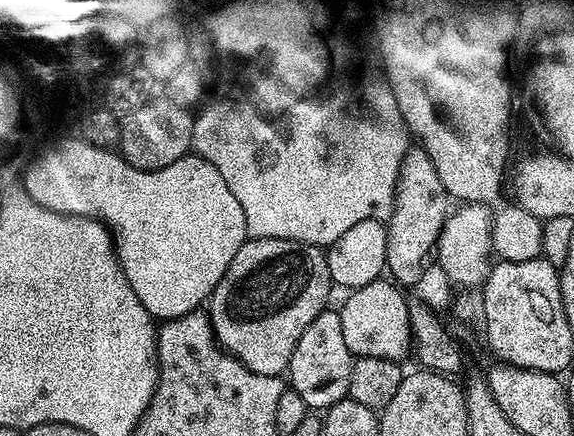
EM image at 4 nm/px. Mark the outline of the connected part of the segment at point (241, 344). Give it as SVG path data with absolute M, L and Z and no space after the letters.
M248 238L241 249L237 249L237 257L233 257L225 277L221 277L209 300L215 341L255 375L282 376L291 366L293 349L297 349L301 333L313 325L322 311L328 310L327 298L331 291L333 284L324 248L310 247L308 243L294 243L288 239Z

